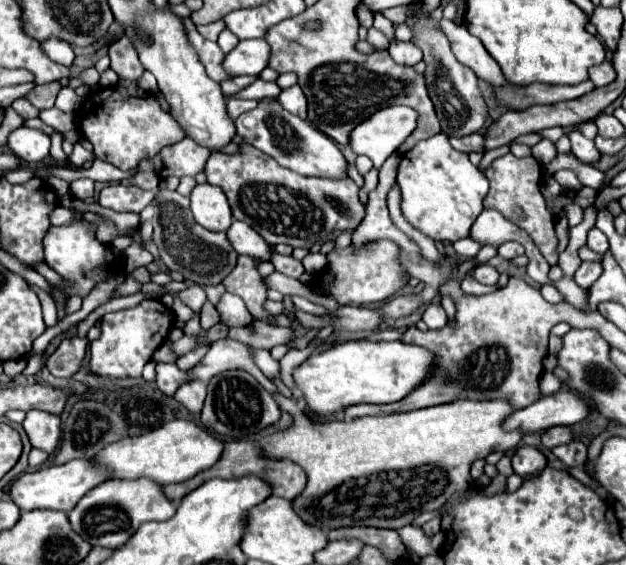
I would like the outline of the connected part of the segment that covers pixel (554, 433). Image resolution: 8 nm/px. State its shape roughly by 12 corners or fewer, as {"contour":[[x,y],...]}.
{"contour":[[566,426],[542,432],[542,444],[550,450],[572,440]]}

